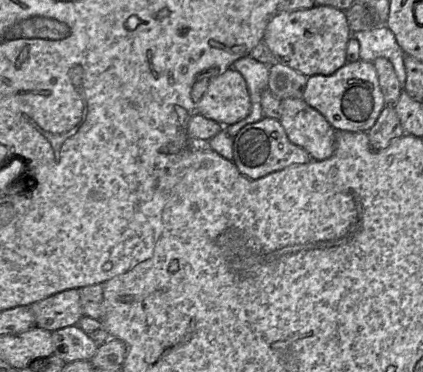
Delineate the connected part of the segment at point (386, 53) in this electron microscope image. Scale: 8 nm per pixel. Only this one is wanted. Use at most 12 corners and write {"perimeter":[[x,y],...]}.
{"perimeter":[[386,25],[354,32],[359,59],[388,59],[404,91],[405,54]]}

